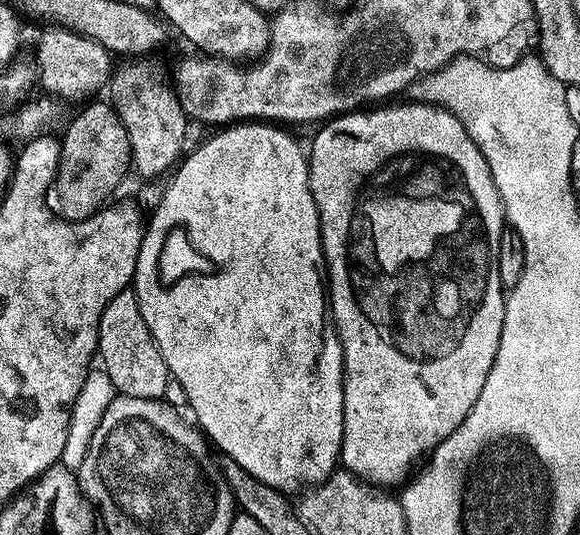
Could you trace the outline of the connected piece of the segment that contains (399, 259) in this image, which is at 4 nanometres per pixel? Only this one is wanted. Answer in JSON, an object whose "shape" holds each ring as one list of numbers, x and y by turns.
{"shape":[[404,100,401,106,388,105,392,104,361,108,325,121,312,138,312,150,310,146,306,154,308,187,320,217,330,318,340,335,344,353,344,435,340,462,343,469,381,488,392,488,395,482,403,483,409,477,408,469,420,457,423,459,435,450,439,442,466,420,470,408,474,408,478,396,482,396,482,384,486,384,486,376,490,376,490,368,498,356,506,301,498,280,498,244,506,228,504,205,478,144,474,144,461,122,441,106,415,100]]}

